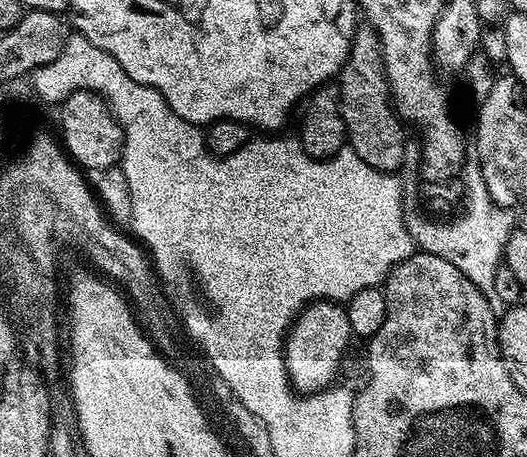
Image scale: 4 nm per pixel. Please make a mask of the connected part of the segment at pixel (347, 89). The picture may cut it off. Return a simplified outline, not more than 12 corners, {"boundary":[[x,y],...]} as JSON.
{"boundary":[[369,23],[355,28],[338,102],[368,167],[397,174],[404,122]]}

